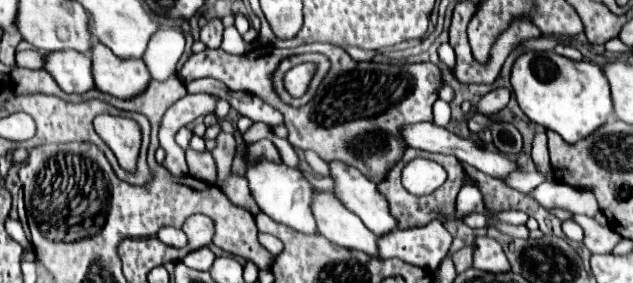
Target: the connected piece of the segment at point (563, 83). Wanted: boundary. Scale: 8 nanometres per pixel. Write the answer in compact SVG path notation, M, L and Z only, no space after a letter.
M524 52L516 58L512 72L510 72L512 92L516 96L518 106L522 112L536 124L544 126L546 130L558 132L566 142L578 142L590 136L598 126L602 126L612 114L612 100L610 100L610 84L600 66L586 62L586 60L568 60L556 52Z

